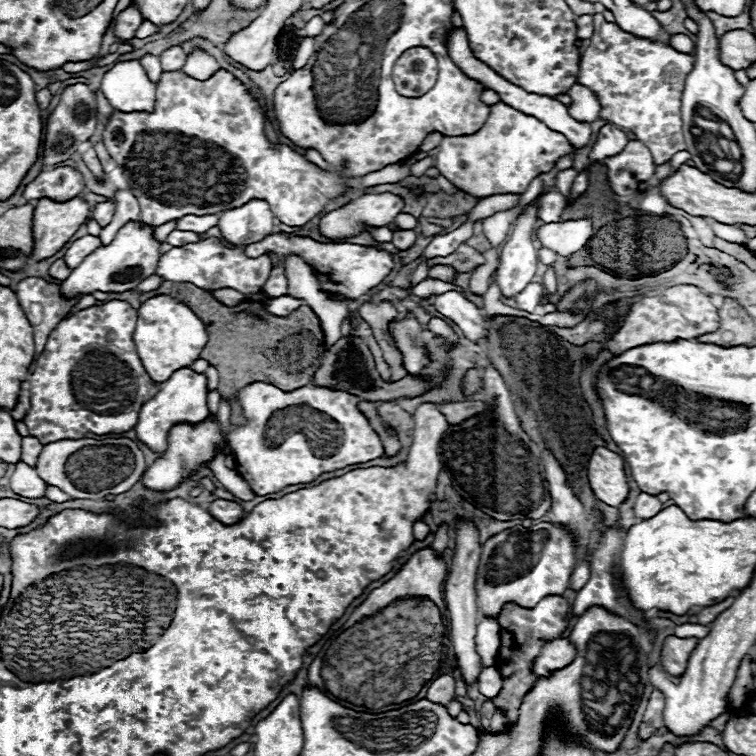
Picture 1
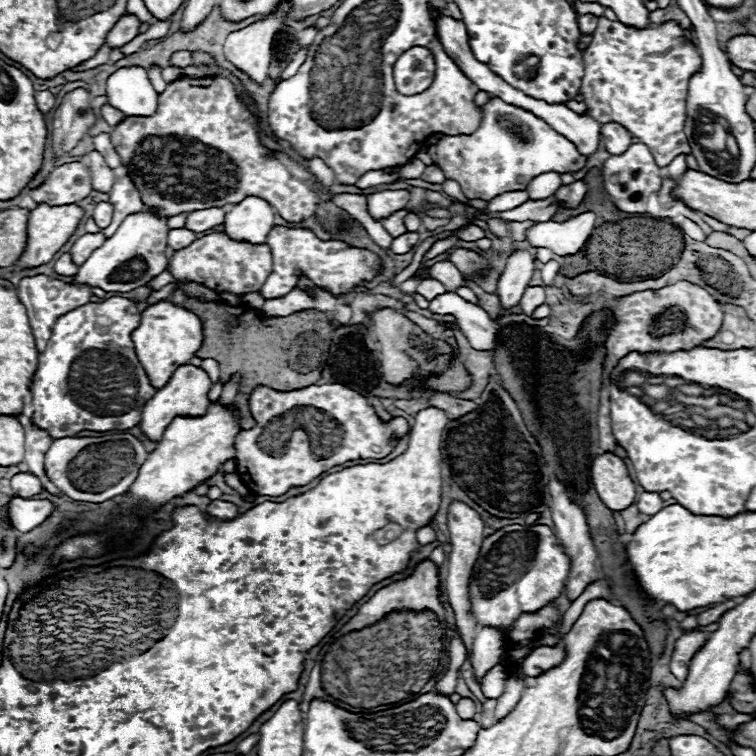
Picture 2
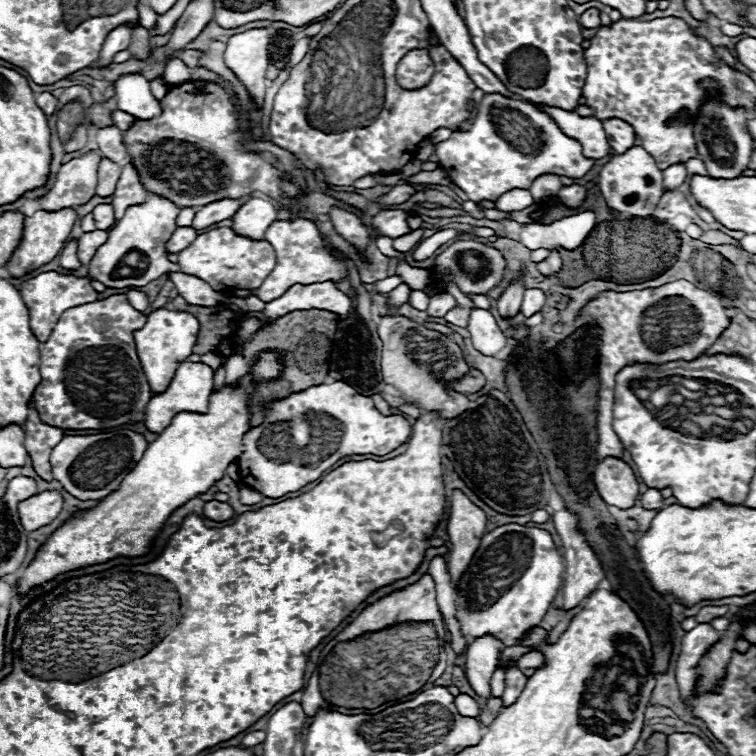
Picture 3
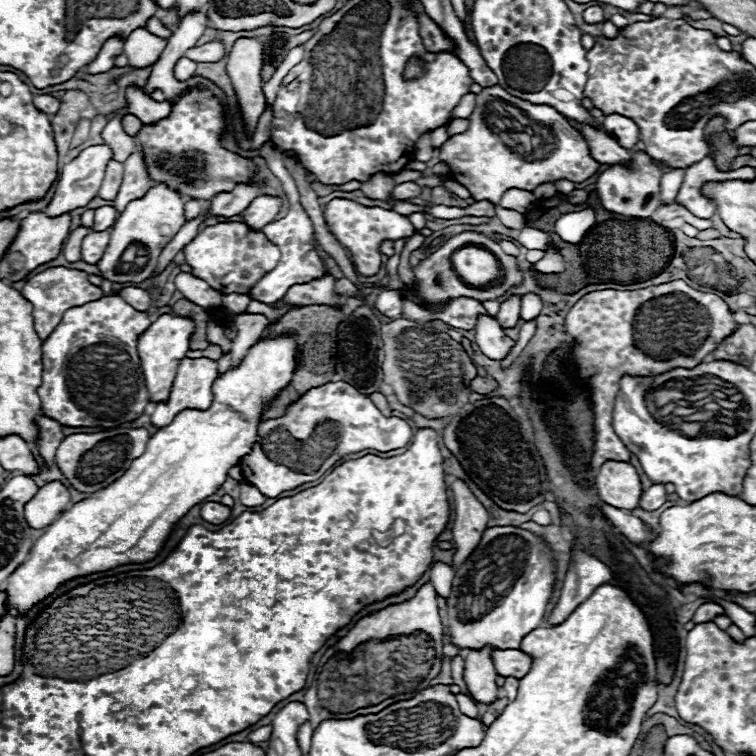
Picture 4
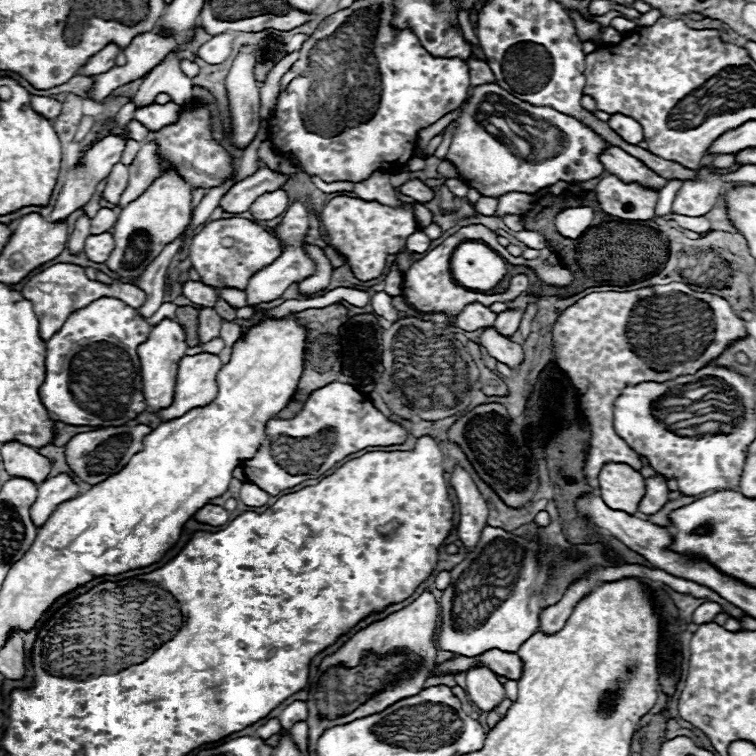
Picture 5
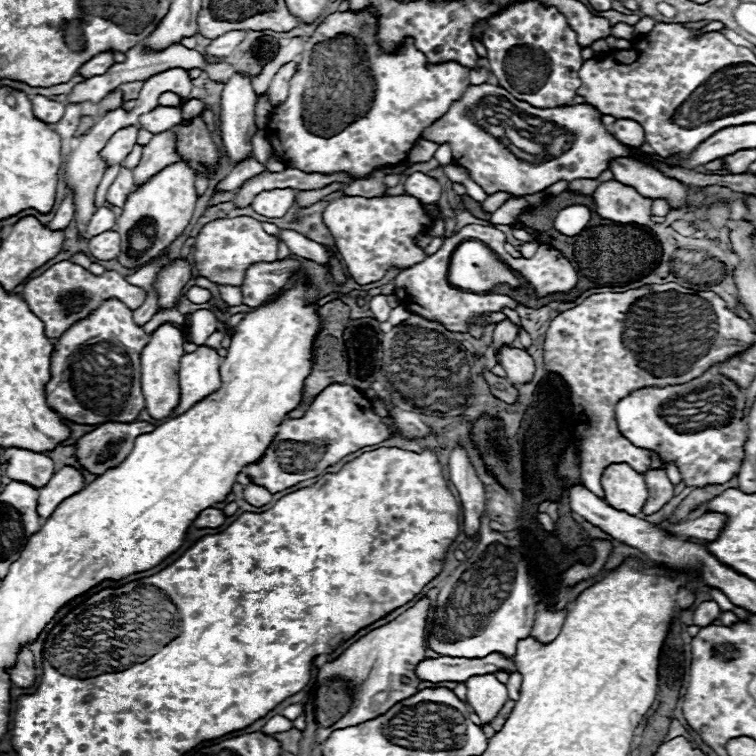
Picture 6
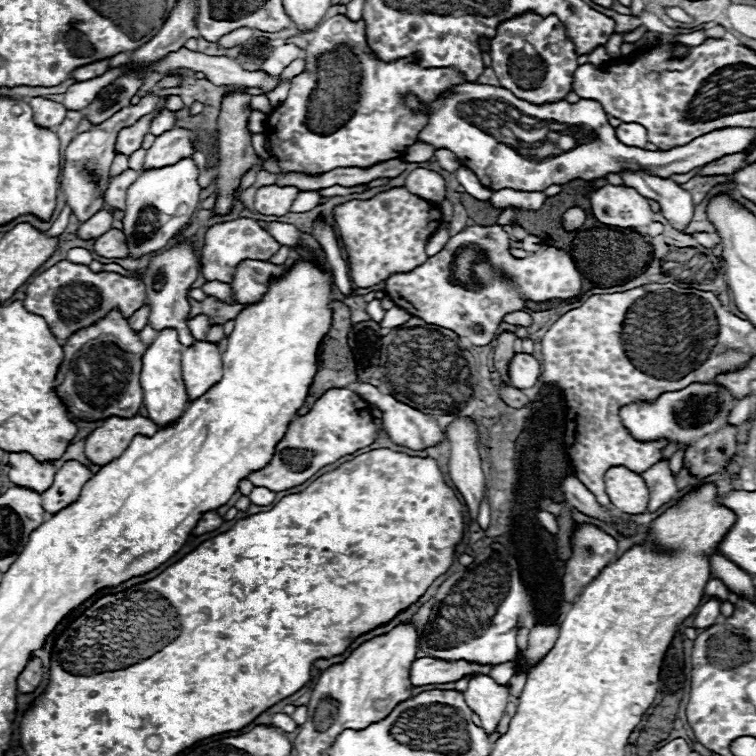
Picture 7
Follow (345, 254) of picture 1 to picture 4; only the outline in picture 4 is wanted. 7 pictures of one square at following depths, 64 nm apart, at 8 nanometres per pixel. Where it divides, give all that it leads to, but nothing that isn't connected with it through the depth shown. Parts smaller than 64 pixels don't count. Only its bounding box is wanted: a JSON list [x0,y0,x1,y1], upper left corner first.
[248,142,326,304]

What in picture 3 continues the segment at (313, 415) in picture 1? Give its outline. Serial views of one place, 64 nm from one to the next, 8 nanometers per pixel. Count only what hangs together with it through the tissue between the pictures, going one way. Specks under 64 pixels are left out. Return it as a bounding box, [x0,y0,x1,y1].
[238,382,412,498]

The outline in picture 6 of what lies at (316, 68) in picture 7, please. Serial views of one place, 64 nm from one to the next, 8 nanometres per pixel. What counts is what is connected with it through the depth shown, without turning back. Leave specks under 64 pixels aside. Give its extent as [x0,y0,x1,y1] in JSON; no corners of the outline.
[266,10,468,178]

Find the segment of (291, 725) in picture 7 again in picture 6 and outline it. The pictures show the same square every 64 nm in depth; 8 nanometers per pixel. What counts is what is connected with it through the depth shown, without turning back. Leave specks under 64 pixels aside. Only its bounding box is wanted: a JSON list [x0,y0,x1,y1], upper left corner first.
[262,714,294,734]

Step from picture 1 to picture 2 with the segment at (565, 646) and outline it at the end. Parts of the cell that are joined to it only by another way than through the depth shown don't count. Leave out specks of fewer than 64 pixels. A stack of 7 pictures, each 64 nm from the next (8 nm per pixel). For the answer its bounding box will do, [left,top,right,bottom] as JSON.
[522,640,562,676]

